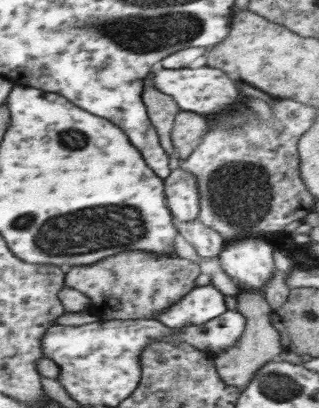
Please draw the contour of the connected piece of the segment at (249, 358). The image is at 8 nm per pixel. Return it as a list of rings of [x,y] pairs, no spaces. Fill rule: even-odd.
[[[238,286],[238,288],[239,292],[235,297],[237,301],[235,311],[244,315],[245,319],[247,319],[245,330],[243,330],[241,340],[236,343],[236,346],[227,348],[223,352],[217,352],[215,357],[216,370],[220,378],[223,378],[224,382],[229,386],[242,390],[249,383],[249,379],[253,377],[253,373],[259,370],[263,363],[276,360],[283,349],[280,346],[278,333],[271,326],[270,318],[272,314],[264,300],[264,293],[261,291],[247,291],[242,286]]]

